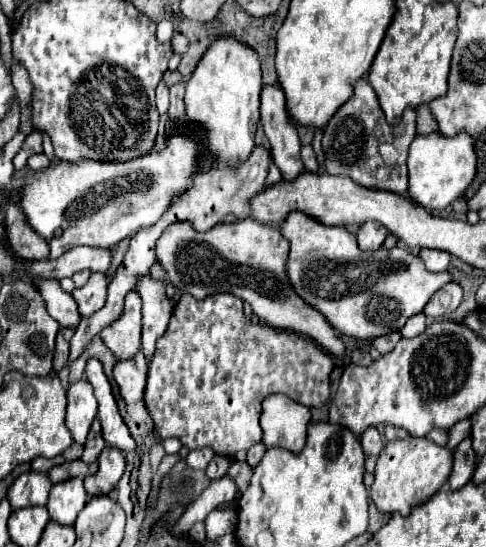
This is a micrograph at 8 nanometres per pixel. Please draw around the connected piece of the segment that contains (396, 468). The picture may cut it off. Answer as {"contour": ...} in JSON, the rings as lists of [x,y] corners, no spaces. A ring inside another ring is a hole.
{"contour":[[[405,438],[387,442],[375,468],[375,482],[369,490],[371,500],[381,512],[409,514],[419,502],[429,500],[437,490],[441,490],[453,468],[453,452],[447,446],[439,446],[429,438]]]}

